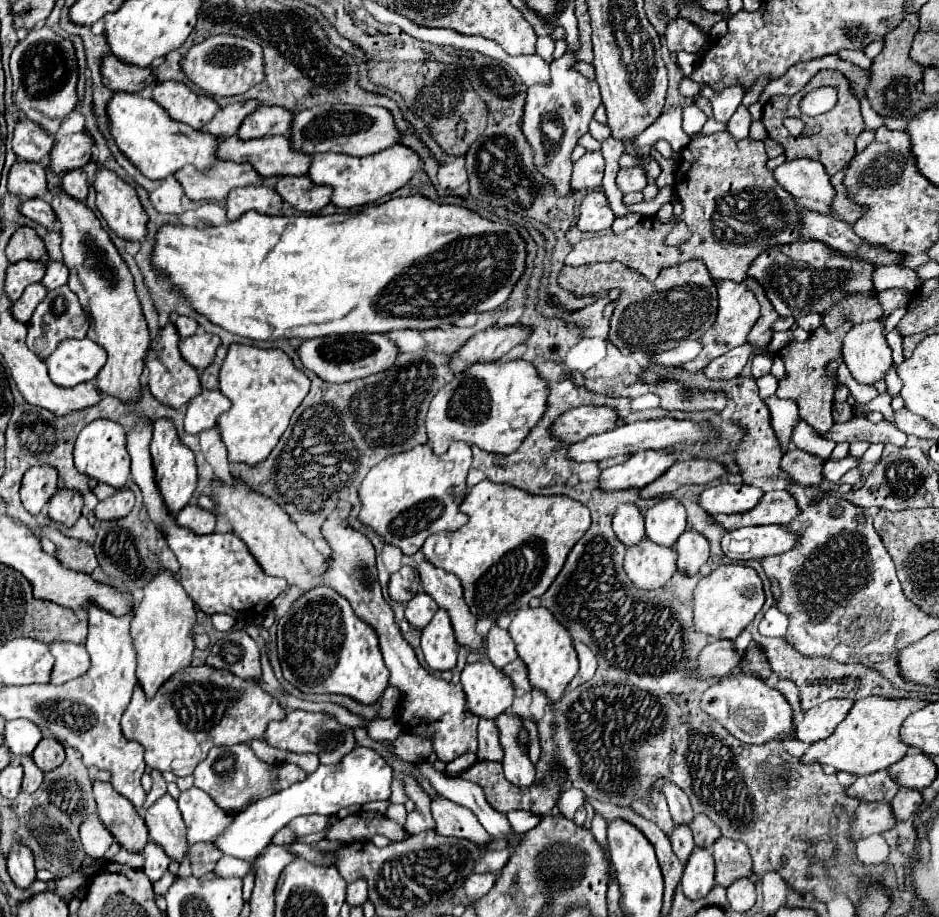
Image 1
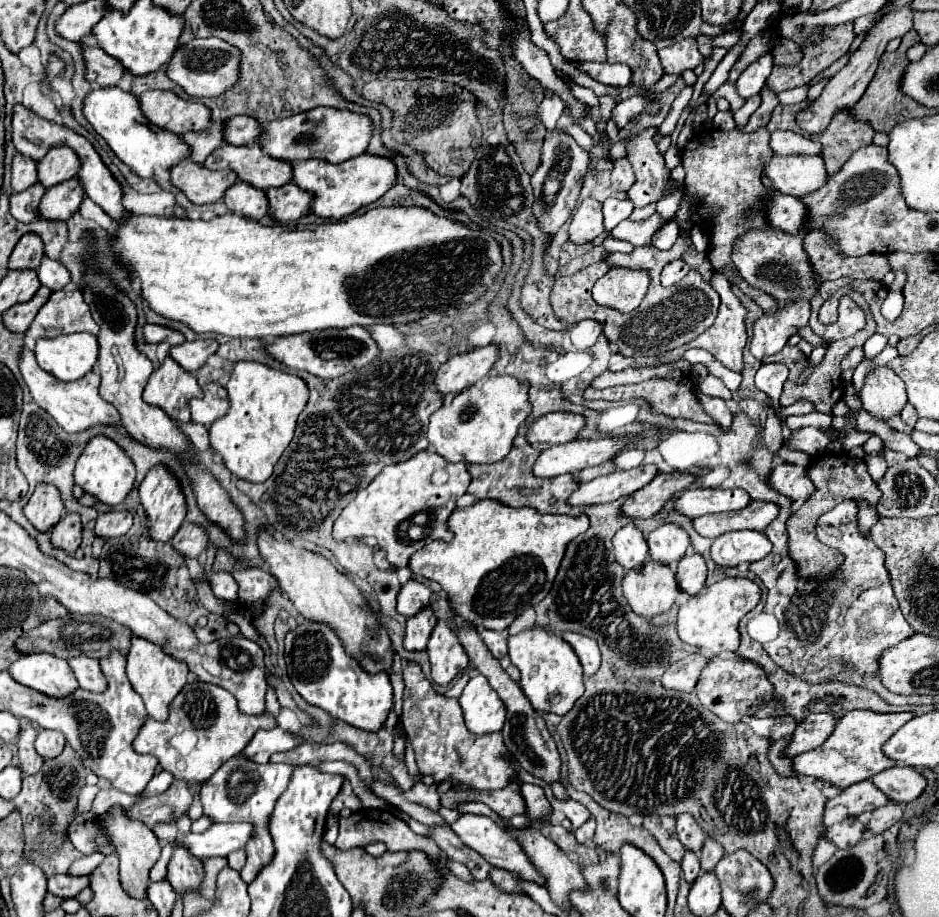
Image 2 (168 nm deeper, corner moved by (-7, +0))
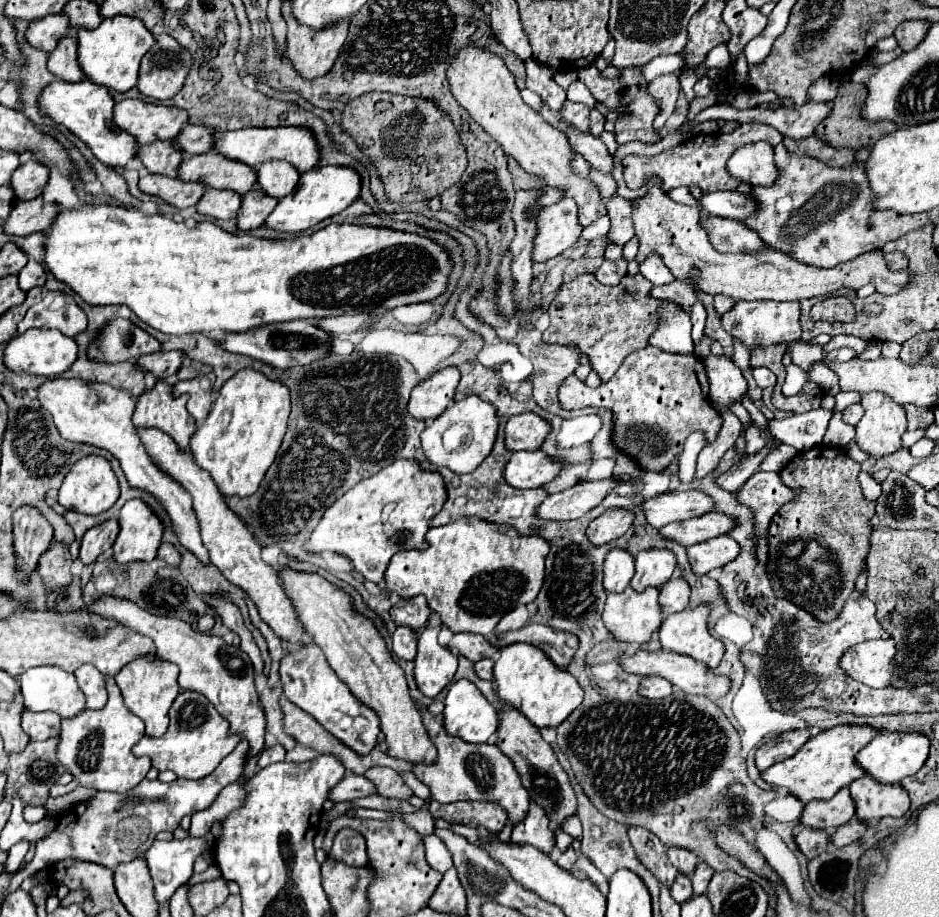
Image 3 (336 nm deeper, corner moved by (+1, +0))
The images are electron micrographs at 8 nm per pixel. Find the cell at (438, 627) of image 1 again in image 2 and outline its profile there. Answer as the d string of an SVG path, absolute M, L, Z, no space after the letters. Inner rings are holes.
M438 620L432 632L426 652L430 656L432 682L438 686L450 684L470 664L468 654L462 648L456 632L450 630L450 626L442 620Z

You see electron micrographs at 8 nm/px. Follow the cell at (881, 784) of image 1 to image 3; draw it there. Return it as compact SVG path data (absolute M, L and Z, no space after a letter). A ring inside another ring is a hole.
M842 788L830 800L808 802L802 812L802 824L832 832L832 828L848 824L854 816L856 816L856 804L850 796L850 790Z

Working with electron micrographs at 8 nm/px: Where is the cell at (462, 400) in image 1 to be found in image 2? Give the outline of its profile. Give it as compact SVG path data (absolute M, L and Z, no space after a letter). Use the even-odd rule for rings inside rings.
M488 376L488 380L470 386L430 416L426 434L430 446L448 462L498 462L512 450L512 440L532 410L526 388L526 384L518 384L518 380L510 376Z

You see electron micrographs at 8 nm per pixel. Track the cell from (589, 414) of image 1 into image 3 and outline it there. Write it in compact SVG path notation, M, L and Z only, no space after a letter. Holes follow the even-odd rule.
M518 414L506 422L506 448L518 450L540 450L542 442L550 434L552 424L538 414Z

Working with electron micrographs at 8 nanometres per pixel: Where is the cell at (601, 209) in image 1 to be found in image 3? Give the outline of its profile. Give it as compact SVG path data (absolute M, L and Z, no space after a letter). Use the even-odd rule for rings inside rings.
M564 198L548 206L538 216L538 238L534 242L534 262L550 260L570 248L582 234L578 206L574 198Z

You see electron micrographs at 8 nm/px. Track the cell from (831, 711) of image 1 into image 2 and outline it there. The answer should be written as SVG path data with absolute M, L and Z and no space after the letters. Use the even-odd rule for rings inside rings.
M826 712L810 714L792 732L792 738L784 750L784 756L794 758L802 752L810 752L810 750L822 746L822 742L830 736L834 726L836 726L836 718L832 714L826 714Z

